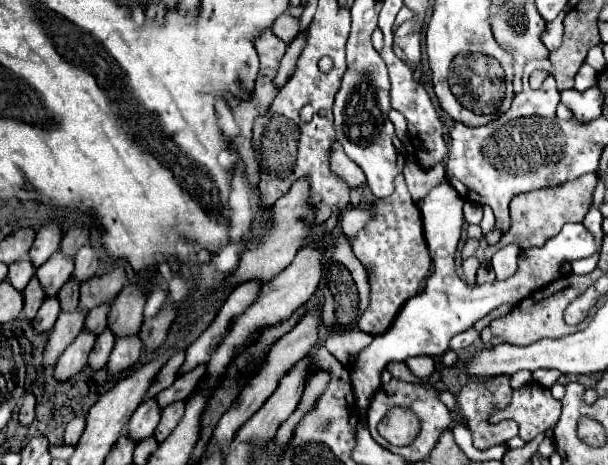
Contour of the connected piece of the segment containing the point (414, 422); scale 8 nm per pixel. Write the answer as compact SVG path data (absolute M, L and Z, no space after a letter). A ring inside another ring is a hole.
M391 408L379 424L379 434L393 446L405 446L419 434L419 418L415 412L405 408Z

